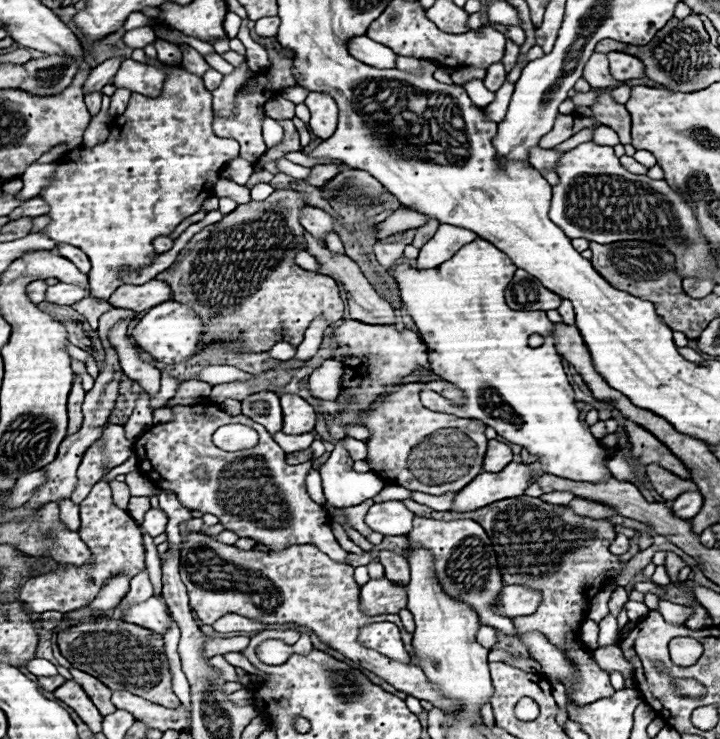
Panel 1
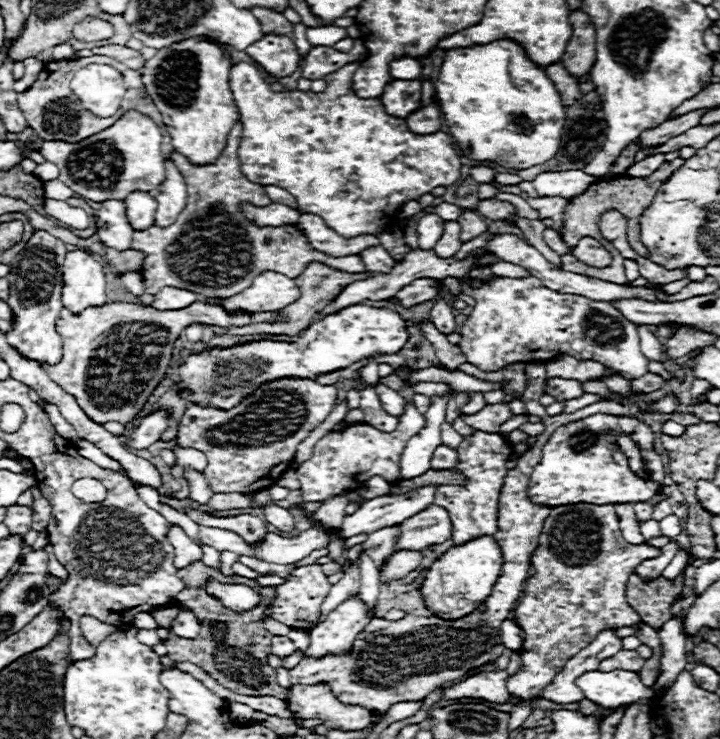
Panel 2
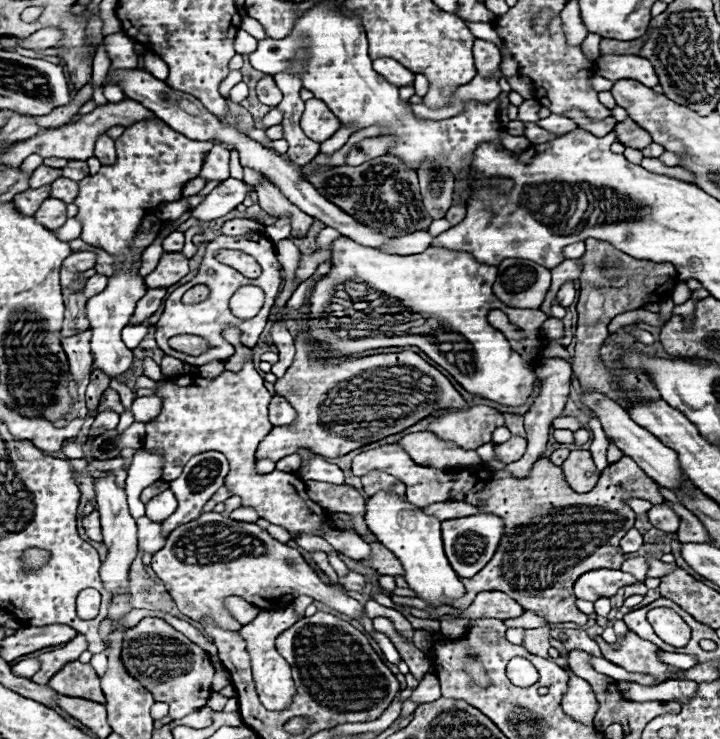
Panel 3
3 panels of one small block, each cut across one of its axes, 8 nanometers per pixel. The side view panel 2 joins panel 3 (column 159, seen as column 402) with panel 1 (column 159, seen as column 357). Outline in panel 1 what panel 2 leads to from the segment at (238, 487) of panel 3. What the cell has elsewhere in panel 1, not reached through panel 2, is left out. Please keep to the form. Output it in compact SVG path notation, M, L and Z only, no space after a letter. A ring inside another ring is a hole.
M202 404L172 410L172 422L152 426L134 444L140 470L156 482L158 488L174 492L180 504L188 510L218 516L226 530L232 530L238 538L252 538L256 544L262 544L272 552L280 552L294 544L328 544L328 556L348 564L348 552L336 542L328 514L320 504L314 504L306 492L306 476L312 470L312 462L298 466L286 464L284 450L260 424L252 422L244 414L230 416L216 406ZM220 420L226 424L238 422L254 428L260 436L258 444L250 450L238 452L224 452L216 448L212 444L212 434L218 430ZM194 468L206 470L206 482L200 482L194 476Z

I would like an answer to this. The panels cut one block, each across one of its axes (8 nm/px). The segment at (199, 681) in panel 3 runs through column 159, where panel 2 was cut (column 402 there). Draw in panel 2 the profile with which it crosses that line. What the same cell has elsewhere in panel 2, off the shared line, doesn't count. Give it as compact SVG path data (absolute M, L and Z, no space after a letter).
M530 364L526 368L528 386L524 390L522 400L526 402L526 413L538 416L544 422L546 430L538 436L538 442L526 450L526 454L518 460L518 466L508 470L502 486L500 496L500 510L498 510L498 532L494 538L500 544L504 568L500 578L496 580L492 594L484 600L478 612L464 616L462 620L442 620L438 616L414 616L406 614L402 620L388 622L384 618L374 618L356 638L352 644L352 652L346 654L326 654L322 658L306 658L302 656L298 666L290 670L290 684L318 684L326 682L332 686L334 694L344 704L360 704L372 712L386 712L396 702L406 700L424 700L432 690L442 688L442 684L464 676L470 668L478 668L490 660L496 660L504 644L500 642L500 624L508 618L514 610L516 600L522 594L522 586L528 578L530 570L530 556L538 546L538 536L550 508L534 504L528 496L528 482L530 474L536 464L540 464L542 448L546 440L550 440L556 428L566 426L574 420L586 418L590 414L638 414L638 412L660 412L660 414L674 414L680 410L678 398L668 392L660 400L638 400L630 404L620 404L614 400L602 400L580 408L578 412L562 412L556 416L548 416L546 408L538 402L544 396L546 384L546 366L544 364Z

